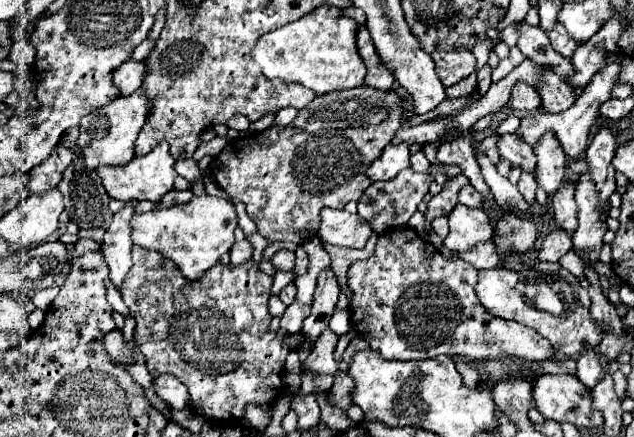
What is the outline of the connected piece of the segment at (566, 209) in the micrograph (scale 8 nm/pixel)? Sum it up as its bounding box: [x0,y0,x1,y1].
[551,183,579,231]

